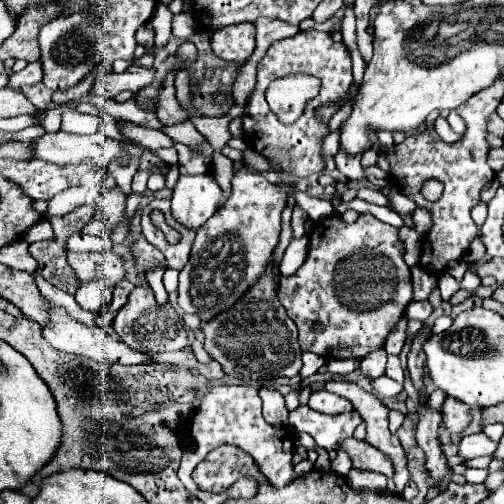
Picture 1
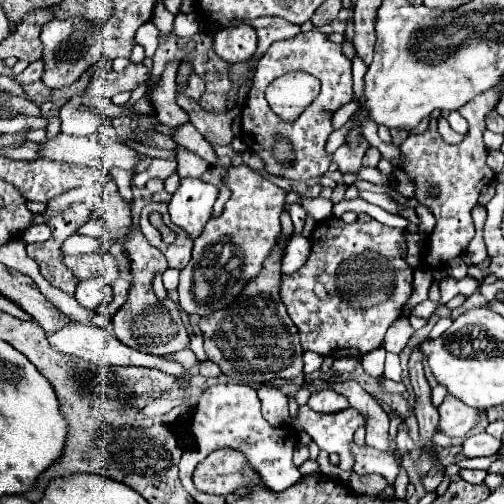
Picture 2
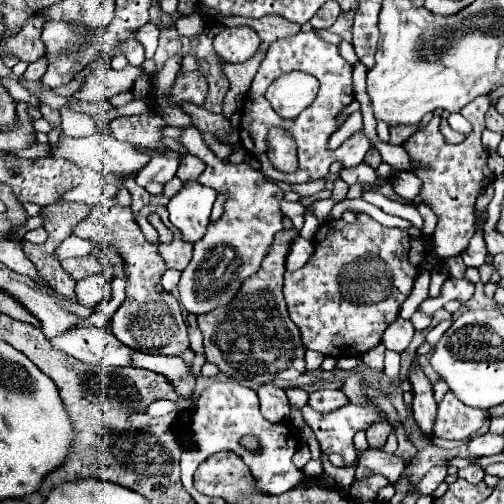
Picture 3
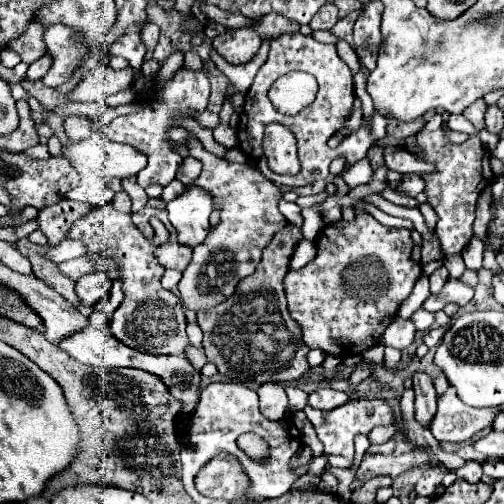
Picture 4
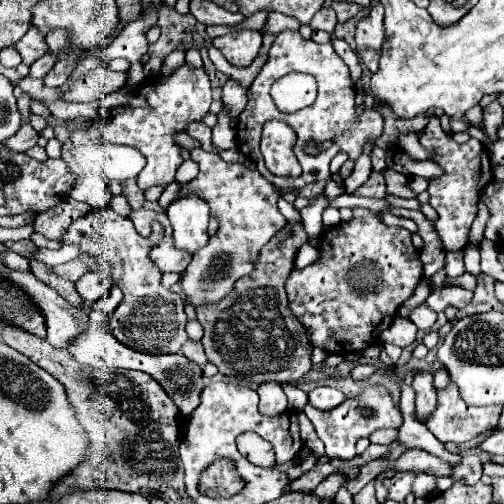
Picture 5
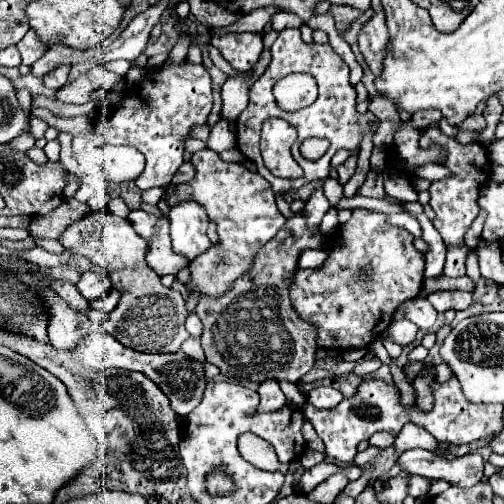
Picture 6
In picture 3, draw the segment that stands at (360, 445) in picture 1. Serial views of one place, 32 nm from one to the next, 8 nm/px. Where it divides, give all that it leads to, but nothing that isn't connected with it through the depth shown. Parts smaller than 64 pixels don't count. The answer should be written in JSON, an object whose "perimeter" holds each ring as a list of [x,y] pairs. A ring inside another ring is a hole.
{"perimeter":[[[366,448],[358,452],[358,464],[356,464],[358,478],[370,474],[382,474],[384,478],[390,480],[390,484],[394,484],[402,472],[404,472],[404,458],[400,456],[386,454],[384,450],[376,450],[376,448]]]}

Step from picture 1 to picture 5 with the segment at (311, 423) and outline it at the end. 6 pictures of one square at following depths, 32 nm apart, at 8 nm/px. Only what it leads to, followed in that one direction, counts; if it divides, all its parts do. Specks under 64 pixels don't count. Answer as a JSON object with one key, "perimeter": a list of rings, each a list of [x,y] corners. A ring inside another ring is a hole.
{"perimeter":[[[370,386],[358,398],[346,400],[344,404],[336,406],[334,410],[318,410],[306,404],[304,414],[314,424],[318,438],[326,446],[328,458],[354,458],[356,456],[356,440],[362,436],[370,436],[376,428],[400,428],[402,426],[402,412],[394,408],[390,392],[384,386]]]}

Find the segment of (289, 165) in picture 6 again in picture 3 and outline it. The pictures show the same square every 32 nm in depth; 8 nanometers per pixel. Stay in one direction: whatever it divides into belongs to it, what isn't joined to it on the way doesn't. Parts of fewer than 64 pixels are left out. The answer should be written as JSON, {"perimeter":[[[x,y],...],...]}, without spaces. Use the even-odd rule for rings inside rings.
{"perimeter":[[[272,128],[270,132],[268,156],[278,170],[296,170],[296,144],[280,128]]]}

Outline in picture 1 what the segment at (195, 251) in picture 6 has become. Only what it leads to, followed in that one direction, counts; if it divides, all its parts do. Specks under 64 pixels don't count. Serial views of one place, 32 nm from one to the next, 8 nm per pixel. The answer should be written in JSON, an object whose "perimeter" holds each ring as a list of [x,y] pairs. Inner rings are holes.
{"perimeter":[[[184,174],[178,178],[172,194],[172,214],[188,228],[200,228],[222,198],[222,188],[210,174]]]}

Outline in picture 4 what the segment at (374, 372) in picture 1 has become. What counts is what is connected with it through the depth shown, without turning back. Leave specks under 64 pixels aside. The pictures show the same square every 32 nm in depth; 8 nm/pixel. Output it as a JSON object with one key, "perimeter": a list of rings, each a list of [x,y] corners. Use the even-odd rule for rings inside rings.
{"perimeter":[[[378,342],[376,346],[368,348],[364,354],[362,354],[362,360],[370,366],[382,366],[384,364],[384,346]]]}

